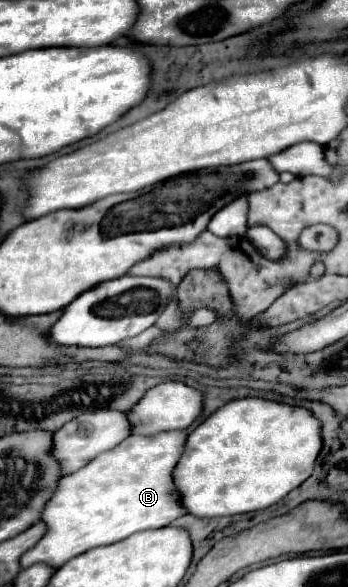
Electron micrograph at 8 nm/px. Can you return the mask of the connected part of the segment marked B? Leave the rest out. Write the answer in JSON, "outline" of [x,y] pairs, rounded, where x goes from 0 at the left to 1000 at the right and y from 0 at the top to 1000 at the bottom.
{"outline":[[[537,734],[376,741],[325,768],[302,768],[256,792],[187,809],[152,857],[129,864],[129,884],[118,884],[135,891],[141,911],[60,949],[57,964],[78,969],[95,959],[141,959],[175,966],[267,932],[336,925],[399,905],[480,898],[526,881],[537,871],[497,819],[497,799],[532,768],[537,744]]]}

